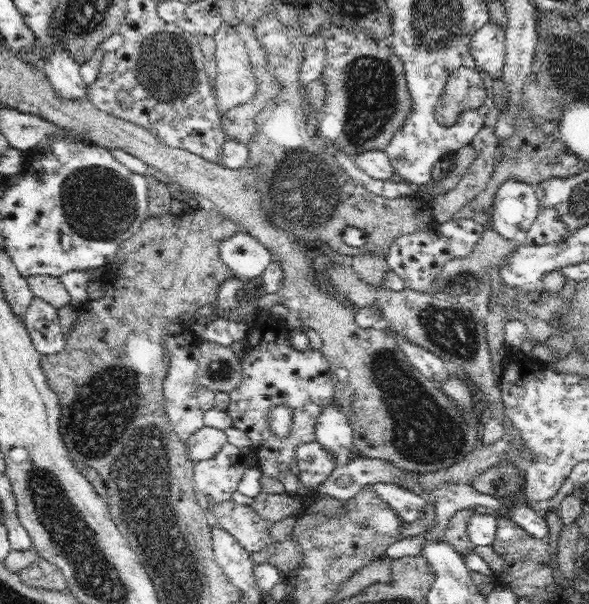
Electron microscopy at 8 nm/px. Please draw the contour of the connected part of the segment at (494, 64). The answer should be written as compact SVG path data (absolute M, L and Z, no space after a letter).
M490 20L472 36L469 49L477 68L483 68L494 80L501 79L506 50L503 29Z

